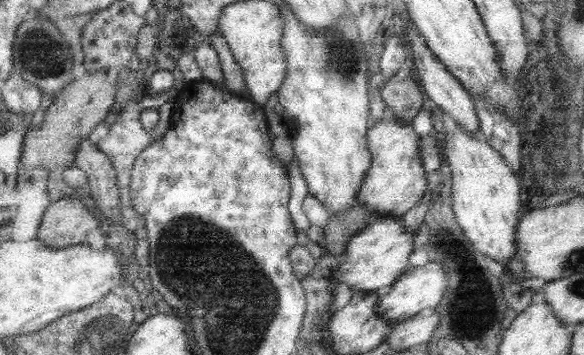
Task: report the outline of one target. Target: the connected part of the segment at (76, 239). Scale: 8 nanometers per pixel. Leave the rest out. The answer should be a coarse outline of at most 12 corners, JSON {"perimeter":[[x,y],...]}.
{"perimeter":[[76,194],[49,206],[38,239],[86,243],[105,219]]}

